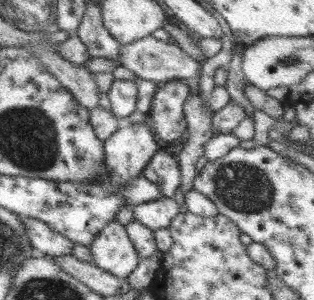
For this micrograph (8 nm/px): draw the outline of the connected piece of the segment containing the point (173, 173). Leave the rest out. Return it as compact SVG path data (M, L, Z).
M158 149L148 165L143 168L141 176L154 183L163 198L173 199L180 186L180 168L175 156Z

